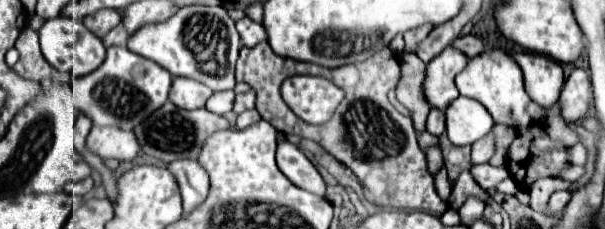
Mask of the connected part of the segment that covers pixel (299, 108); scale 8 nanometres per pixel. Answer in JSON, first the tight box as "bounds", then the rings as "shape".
{"bounds":[281,76,344,124],"shape":[[[292,76],[281,85],[281,95],[293,112],[308,124],[324,124],[344,100],[344,90],[322,76]]]}

